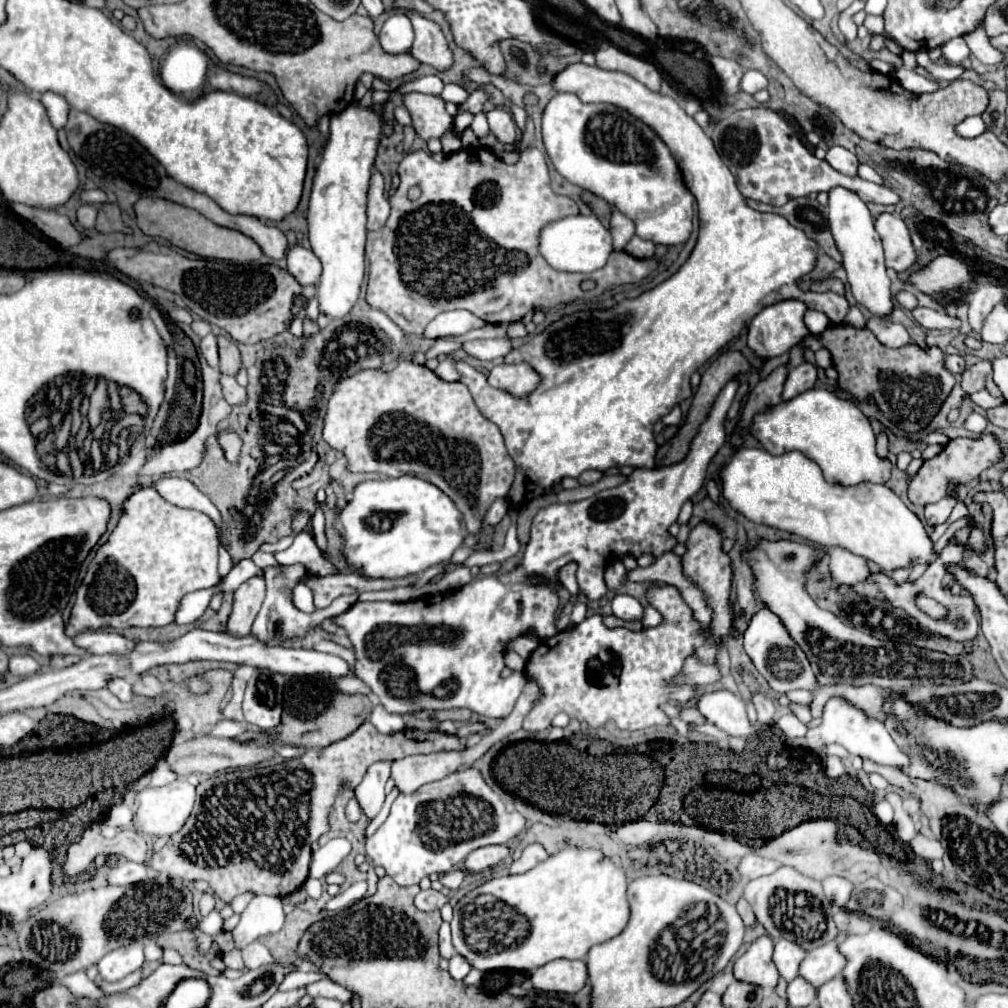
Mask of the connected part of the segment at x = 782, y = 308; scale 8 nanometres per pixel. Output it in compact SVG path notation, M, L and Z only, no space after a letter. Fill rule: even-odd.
M795 299L765 307L749 323L747 345L765 359L783 355L811 335L803 323L805 311L807 307Z

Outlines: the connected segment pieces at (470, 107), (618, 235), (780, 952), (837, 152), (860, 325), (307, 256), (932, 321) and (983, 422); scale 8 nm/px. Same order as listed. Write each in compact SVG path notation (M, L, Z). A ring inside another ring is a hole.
M473 91L471 97L465 103L459 105L459 111L467 111L467 113L473 113L475 115L475 113L483 111L485 101L487 101L487 95L483 91Z
M613 209L611 217L611 237L613 237L613 249L623 251L629 239L635 235L635 225L629 217L625 217L621 211Z
M779 939L775 943L775 953L773 953L773 961L779 969L779 975L787 981L793 981L799 975L799 963L801 959L805 959L805 951L801 951L801 947L797 947L797 943L789 941L789 939Z
M831 147L827 151L825 159L833 169L837 169L845 175L851 175L851 177L857 175L857 157L851 151L847 151L845 147Z
M851 307L847 317L843 319L843 325L849 325L849 327L855 327L855 329L865 329L865 317L863 313L859 311L859 307Z
M293 245L287 251L287 271L301 285L317 285L321 277L321 263L311 249L305 249L303 245Z
M917 307L913 311L913 317L925 329L957 329L961 325L957 317L951 317L933 309L925 309L925 307Z
M971 413L963 427L969 431L975 431L975 433L981 433L987 427L987 419L983 419L983 415L979 415L979 413Z

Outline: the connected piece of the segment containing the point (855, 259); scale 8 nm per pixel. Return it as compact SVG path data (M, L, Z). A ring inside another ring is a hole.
M835 187L829 191L829 205L827 205L827 219L831 225L831 233L835 243L843 255L843 267L847 271L847 281L851 285L851 293L857 303L865 305L877 317L889 317L893 313L893 299L889 291L889 277L887 267L883 263L883 247L881 239L873 227L873 219L869 215L867 205L853 193L843 187Z

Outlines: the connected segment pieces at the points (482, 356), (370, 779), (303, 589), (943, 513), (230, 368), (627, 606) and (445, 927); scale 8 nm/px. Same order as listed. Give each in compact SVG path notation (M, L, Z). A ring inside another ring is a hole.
M509 337L475 339L475 341L465 341L461 349L479 361L493 361L497 357L505 357L511 351L511 341Z
M379 761L379 763L373 763L363 781L357 785L355 789L355 797L361 805L361 809L367 813L367 817L375 817L381 807L383 807L383 801L385 801L385 783L391 775L391 761Z
M297 583L291 591L291 599L293 599L293 605L299 609L299 611L305 611L305 613L313 613L315 611L315 605L313 605L313 593L311 589L305 585L305 583Z
M945 497L945 499L941 499L939 503L933 503L933 505L925 507L925 521L927 521L929 525L939 525L939 523L947 521L947 517L949 517L951 509L955 507L955 503L957 503L957 501L955 501L953 497Z
M217 335L217 345L219 345L219 371L227 375L235 375L241 367L237 345L223 335Z
M617 593L617 595L611 599L611 609L613 609L613 615L617 615L619 619L633 621L633 619L641 619L641 617L643 617L641 605L639 605L631 595Z
M443 922L441 929L439 929L439 951L441 951L441 957L445 957L445 959L451 959L455 955L451 928L448 922Z

